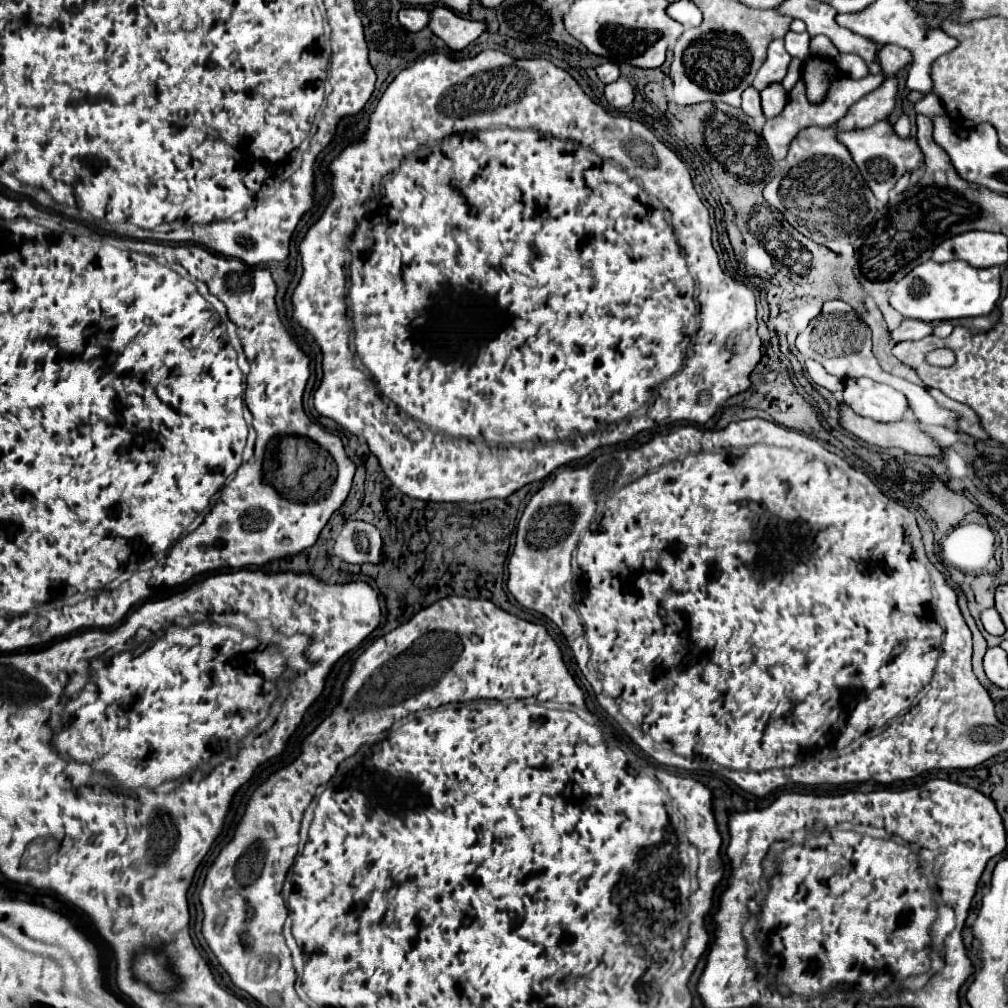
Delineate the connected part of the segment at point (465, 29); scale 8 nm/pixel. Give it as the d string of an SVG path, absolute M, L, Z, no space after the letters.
M437 6L431 12L429 28L441 40L445 40L451 50L463 50L467 44L471 44L473 40L477 40L485 32L487 24L485 22L477 22L477 20L461 18L453 10Z

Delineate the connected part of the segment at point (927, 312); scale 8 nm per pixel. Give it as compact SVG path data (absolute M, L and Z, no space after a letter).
M927 260L919 266L915 266L911 270L911 274L901 278L889 294L889 302L897 312L901 312L905 318L917 318L923 322L943 322L943 320L969 318L969 316L987 316L995 308L999 298L1001 298L999 268L997 266L973 268L971 264L967 264L963 260L951 260L951 262L943 262L943 264Z

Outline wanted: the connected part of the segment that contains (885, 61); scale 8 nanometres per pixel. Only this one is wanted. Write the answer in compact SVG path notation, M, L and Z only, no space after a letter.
M885 45L877 57L883 73L887 76L900 76L900 71L913 62L912 54L896 45Z

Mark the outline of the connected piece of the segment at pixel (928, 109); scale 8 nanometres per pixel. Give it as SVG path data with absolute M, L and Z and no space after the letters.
M927 94L919 102L919 112L927 114L927 116L943 116L945 114L945 106L943 106L943 102L937 96Z

